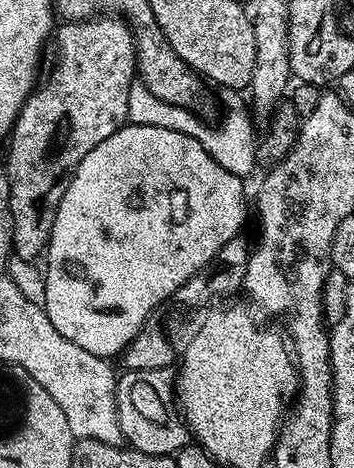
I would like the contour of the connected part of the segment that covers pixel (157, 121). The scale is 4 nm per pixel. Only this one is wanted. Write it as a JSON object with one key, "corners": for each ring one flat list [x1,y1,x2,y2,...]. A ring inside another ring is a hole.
{"corners":[[133,83,130,87,130,103,128,104,128,119,134,125,153,125,154,127,166,127,170,131,182,131,186,135,190,135,194,139,198,139,198,143,202,143,202,147,206,147,206,151,218,163,222,163,222,167,226,167,226,171,230,171,234,175,238,175,241,179,248,179,255,169,258,169,256,160,256,147,258,144,257,134,252,134,252,121,248,118,249,110,243,109,246,101,243,96,232,95,228,101,228,114,224,117,224,122,217,129,211,129,208,125,203,125,198,118,192,114,191,108,183,105,175,105,174,103,166,103,162,99,158,99,158,95,154,95,145,86,139,83]]}

